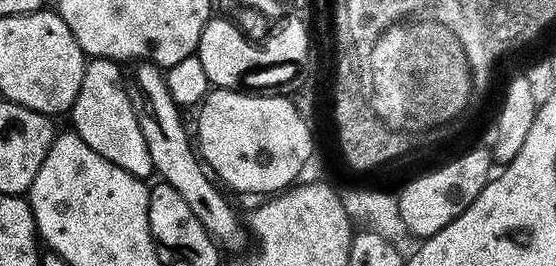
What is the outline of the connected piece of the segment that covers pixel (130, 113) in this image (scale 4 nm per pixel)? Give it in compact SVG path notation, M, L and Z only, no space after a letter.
M91 58L86 61L81 90L72 106L69 119L72 120L73 130L101 158L109 158L113 166L121 166L129 174L140 178L152 175L153 169L149 156L149 147L138 125L137 114L131 105L125 80L119 77L120 65L114 60Z

